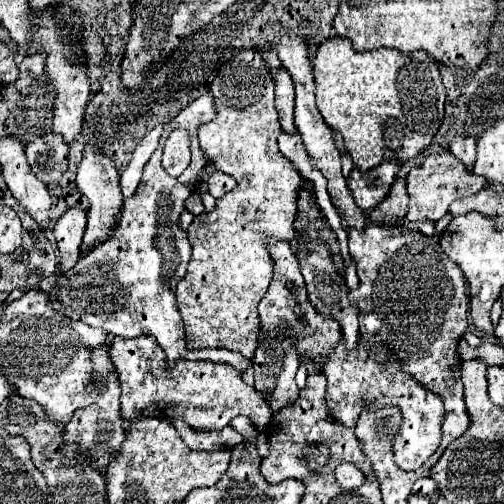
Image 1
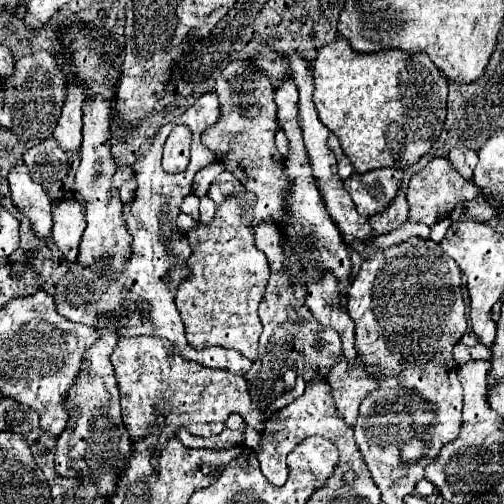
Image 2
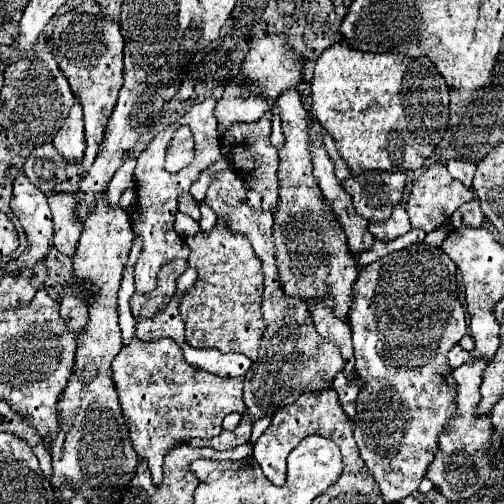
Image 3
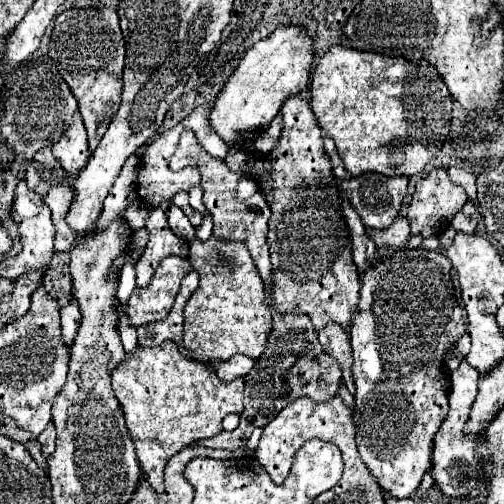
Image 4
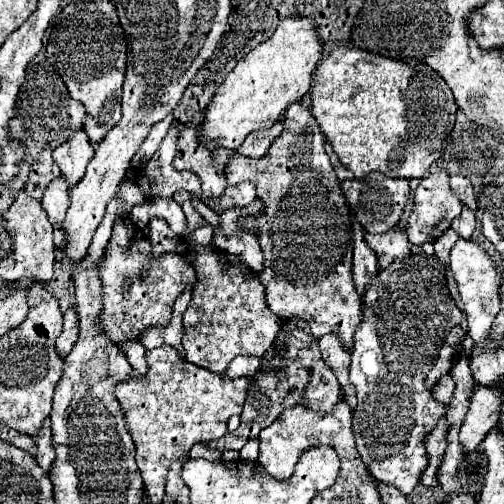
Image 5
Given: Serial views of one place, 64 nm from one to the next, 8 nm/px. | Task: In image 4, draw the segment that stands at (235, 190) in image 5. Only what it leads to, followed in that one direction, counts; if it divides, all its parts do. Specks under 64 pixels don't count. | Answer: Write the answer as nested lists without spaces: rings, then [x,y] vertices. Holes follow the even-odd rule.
[[[241,178],[238,185],[238,196],[240,196],[240,200],[246,200],[246,198],[250,198],[252,194],[255,194],[258,190],[258,185],[251,178]]]

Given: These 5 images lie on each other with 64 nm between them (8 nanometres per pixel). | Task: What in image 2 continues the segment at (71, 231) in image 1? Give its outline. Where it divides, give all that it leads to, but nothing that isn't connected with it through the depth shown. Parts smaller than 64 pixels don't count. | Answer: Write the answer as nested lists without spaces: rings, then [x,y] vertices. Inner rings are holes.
[[[60,200],[58,208],[54,210],[52,240],[58,246],[58,250],[64,254],[68,264],[74,264],[78,258],[78,246],[84,228],[86,228],[86,218],[80,202]]]

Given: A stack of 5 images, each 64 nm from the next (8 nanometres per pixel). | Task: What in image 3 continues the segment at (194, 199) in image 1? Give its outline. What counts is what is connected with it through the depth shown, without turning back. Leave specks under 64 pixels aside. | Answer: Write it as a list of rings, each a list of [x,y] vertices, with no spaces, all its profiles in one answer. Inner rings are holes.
[[[184,193],[184,196],[180,196],[180,206],[178,206],[180,212],[192,216],[194,220],[200,220],[200,210],[198,210],[198,202],[190,196],[190,193]]]

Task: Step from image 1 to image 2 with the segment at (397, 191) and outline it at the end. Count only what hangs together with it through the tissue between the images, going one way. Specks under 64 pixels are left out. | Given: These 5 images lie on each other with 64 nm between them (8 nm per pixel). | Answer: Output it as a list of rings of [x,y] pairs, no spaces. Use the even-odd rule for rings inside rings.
[[[398,190],[396,198],[390,202],[390,206],[374,216],[370,216],[370,226],[374,228],[374,234],[386,234],[394,228],[398,228],[400,224],[404,224],[408,218],[408,202],[406,202],[406,194],[402,190]]]

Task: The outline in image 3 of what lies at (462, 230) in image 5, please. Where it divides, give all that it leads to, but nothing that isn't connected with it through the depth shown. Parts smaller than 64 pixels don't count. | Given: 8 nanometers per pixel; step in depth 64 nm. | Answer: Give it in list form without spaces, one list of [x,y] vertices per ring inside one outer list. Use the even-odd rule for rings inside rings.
[[[474,198],[472,202],[466,202],[462,204],[450,218],[450,224],[454,228],[460,228],[460,226],[480,226],[482,222],[486,220],[482,208],[480,208],[480,200]]]

